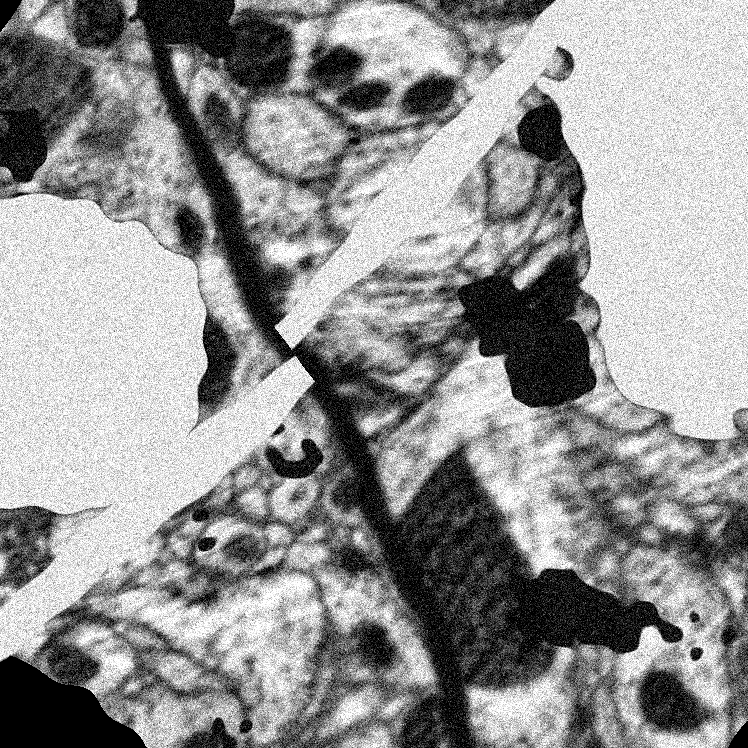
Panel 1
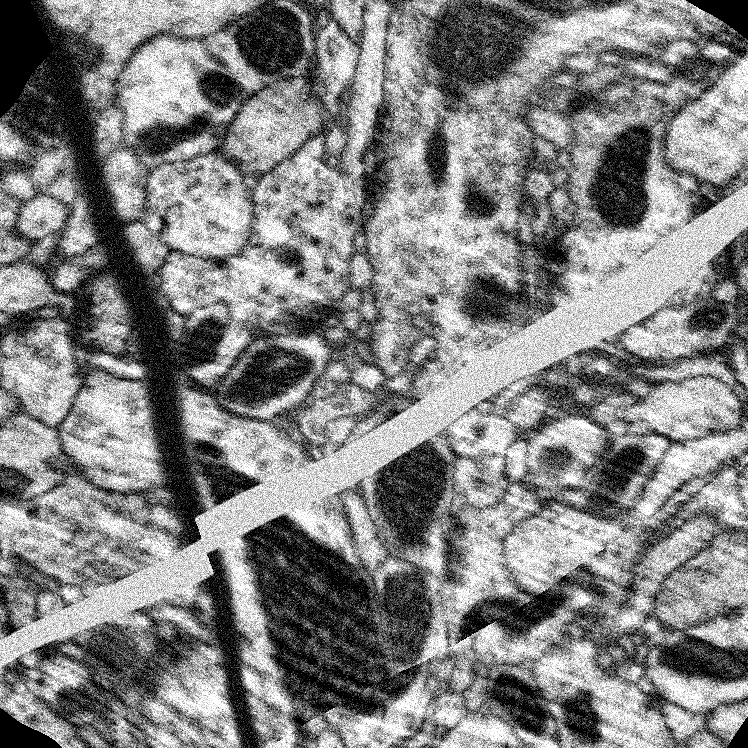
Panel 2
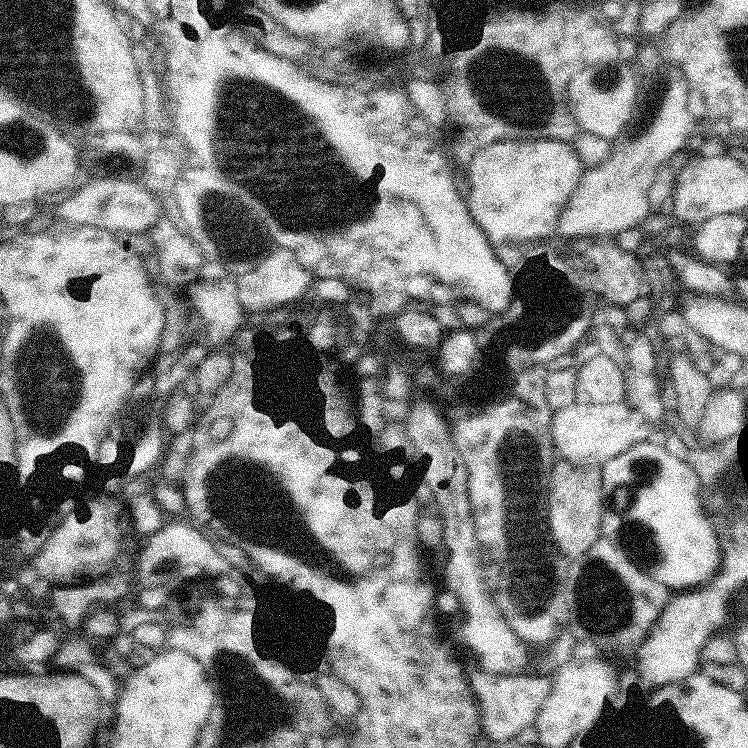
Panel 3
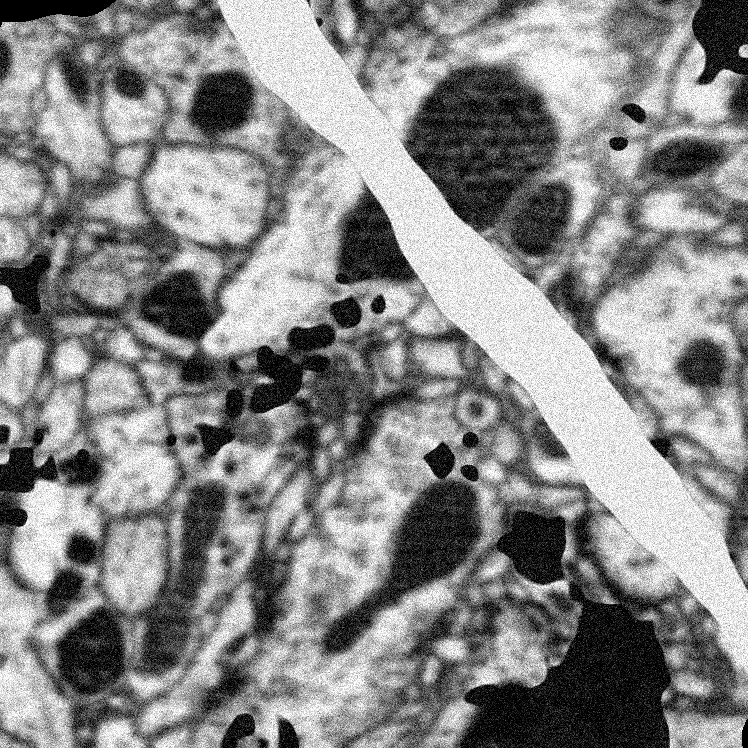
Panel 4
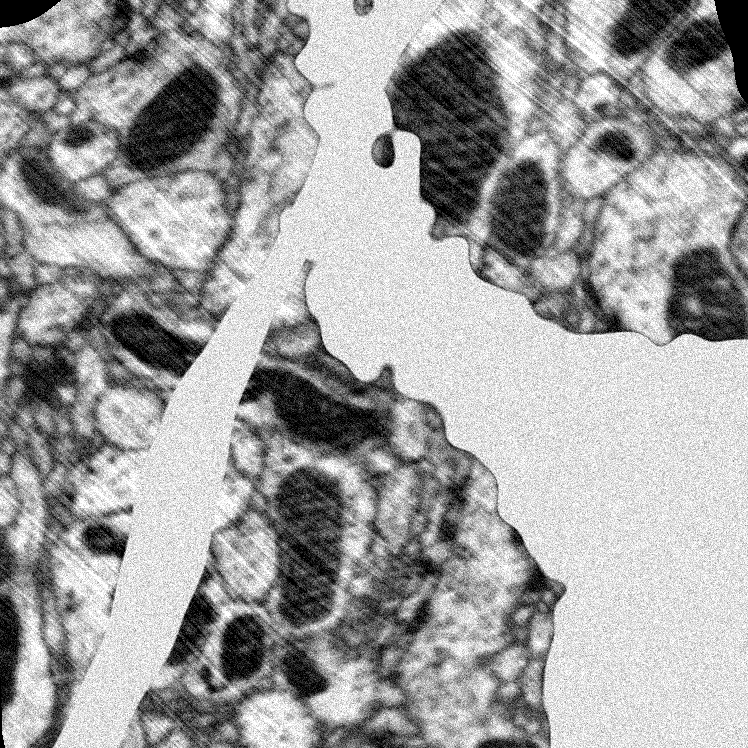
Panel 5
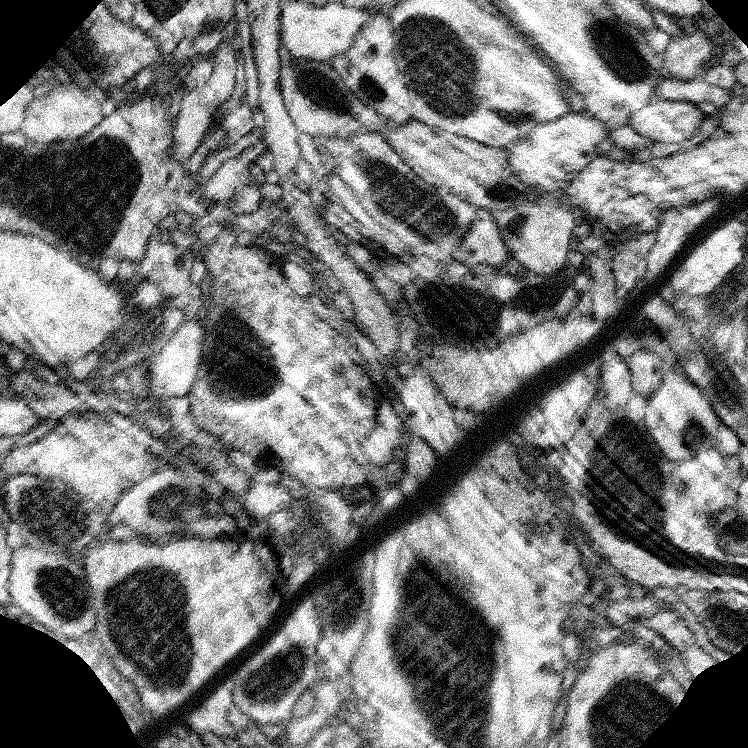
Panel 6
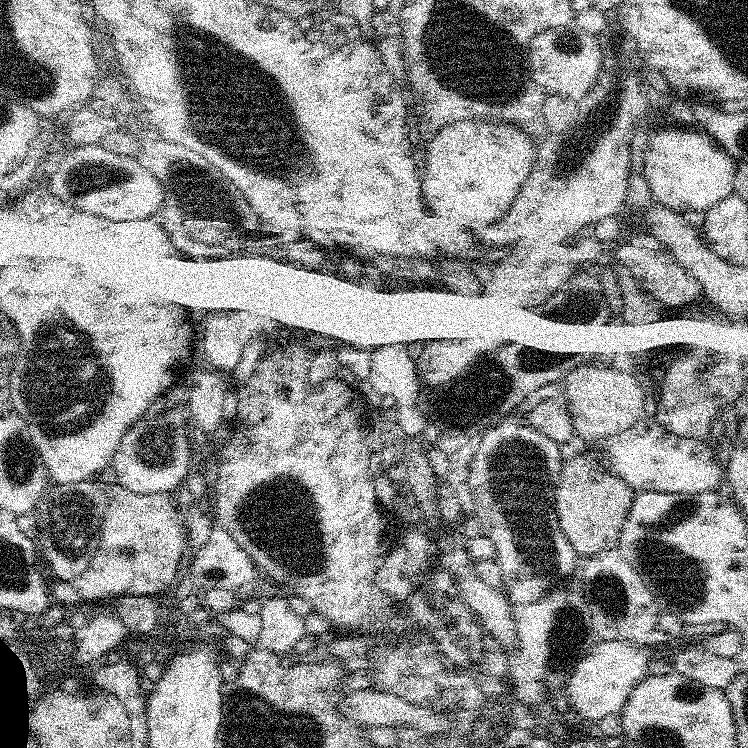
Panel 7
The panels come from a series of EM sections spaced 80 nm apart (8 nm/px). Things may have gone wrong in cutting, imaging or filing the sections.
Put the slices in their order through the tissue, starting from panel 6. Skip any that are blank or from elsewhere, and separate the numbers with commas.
6, 7, 5, 3, 4, 1, 2

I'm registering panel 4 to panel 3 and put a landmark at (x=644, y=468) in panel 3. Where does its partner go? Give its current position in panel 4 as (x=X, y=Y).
(x=72, y=468)

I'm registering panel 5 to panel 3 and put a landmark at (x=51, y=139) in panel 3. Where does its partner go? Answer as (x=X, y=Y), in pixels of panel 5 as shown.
(x=663, y=62)

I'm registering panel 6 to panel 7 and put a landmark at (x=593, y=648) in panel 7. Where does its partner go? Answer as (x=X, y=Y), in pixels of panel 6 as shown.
(x=319, y=55)

